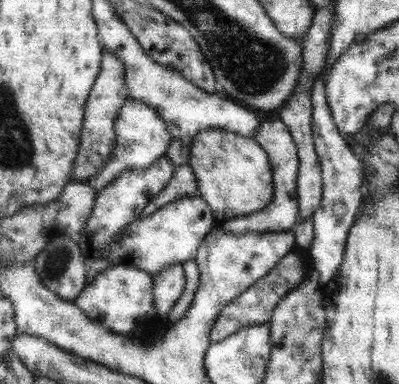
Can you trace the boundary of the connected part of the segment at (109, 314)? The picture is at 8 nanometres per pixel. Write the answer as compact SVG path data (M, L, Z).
M108 266L105 270L96 273L94 280L78 293L74 301L87 318L121 335L132 336L134 329L139 324L156 319L156 304L154 304L154 294L152 294L152 275L146 274L134 266Z

